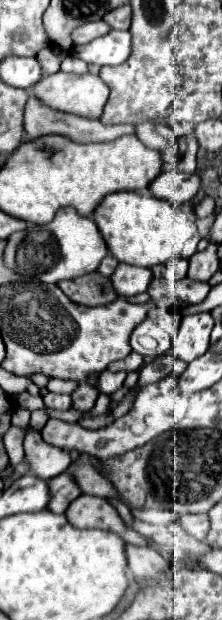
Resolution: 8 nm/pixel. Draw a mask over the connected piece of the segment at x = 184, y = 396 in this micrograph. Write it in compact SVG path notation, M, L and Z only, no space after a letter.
M171 373L161 381L144 386L144 390L136 396L134 406L130 408L130 412L126 412L122 418L114 420L110 426L100 428L100 430L86 430L80 428L78 424L70 424L70 422L62 422L62 420L54 420L50 418L46 422L46 426L42 428L42 438L60 448L60 450L76 450L76 452L84 452L84 454L92 454L100 460L110 460L110 458L118 458L126 452L130 452L132 448L140 448L146 442L150 442L152 438L160 436L162 432L168 430L176 430L180 432L180 428L186 426L184 418L188 418L188 414L192 414L190 410L190 398L194 392L194 382L178 382L180 375Z

